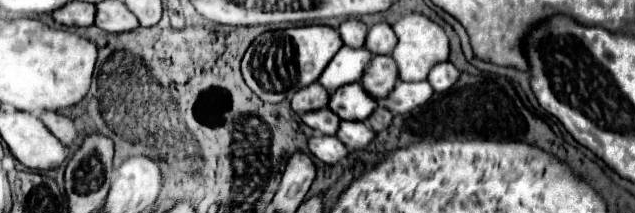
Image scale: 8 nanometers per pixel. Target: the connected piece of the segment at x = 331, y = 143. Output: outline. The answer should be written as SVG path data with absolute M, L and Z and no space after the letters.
M313 135L309 139L309 151L327 165L341 161L347 155L345 145L337 137L329 137L329 135Z

